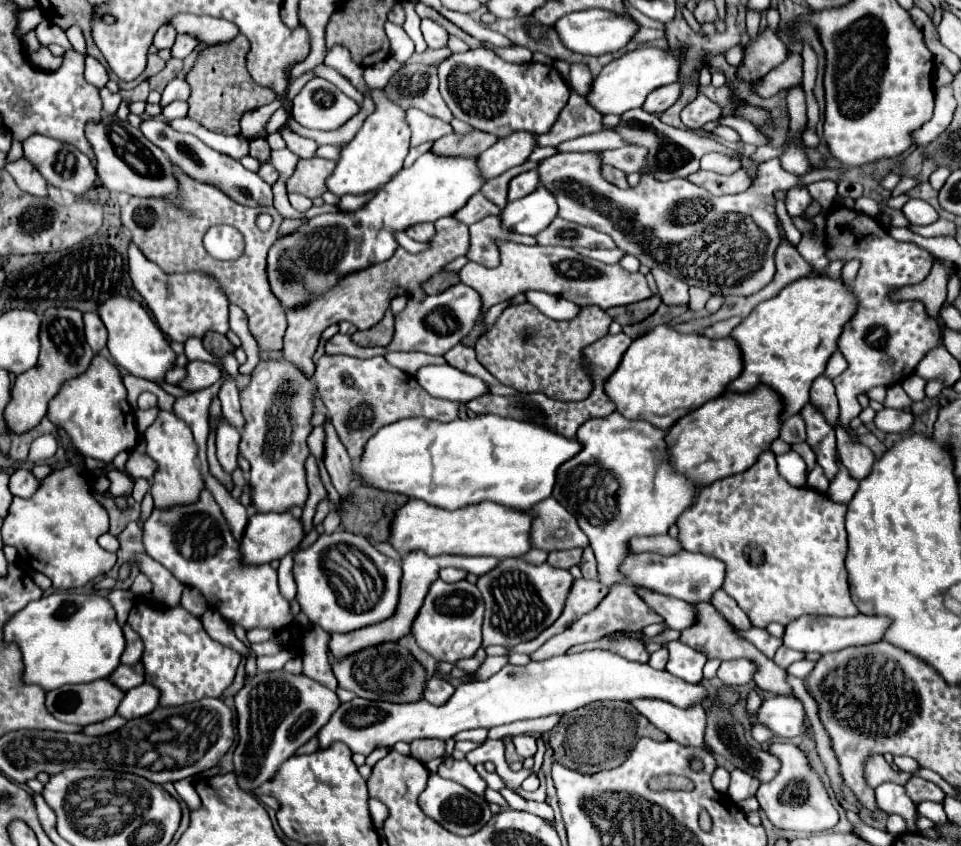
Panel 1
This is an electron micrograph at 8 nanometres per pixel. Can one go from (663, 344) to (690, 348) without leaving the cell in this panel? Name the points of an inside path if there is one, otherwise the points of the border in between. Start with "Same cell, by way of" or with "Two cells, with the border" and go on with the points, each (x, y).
Same cell, by way of (676, 346)

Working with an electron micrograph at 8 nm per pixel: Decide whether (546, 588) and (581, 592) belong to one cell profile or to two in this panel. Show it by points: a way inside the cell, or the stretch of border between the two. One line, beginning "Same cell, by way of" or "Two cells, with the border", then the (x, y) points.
Two cells, with the border (508, 647), (524, 641), (534, 640), (543, 630), (546, 630), (551, 624), (555, 623), (555, 620), (561, 616), (565, 609), (574, 580)

